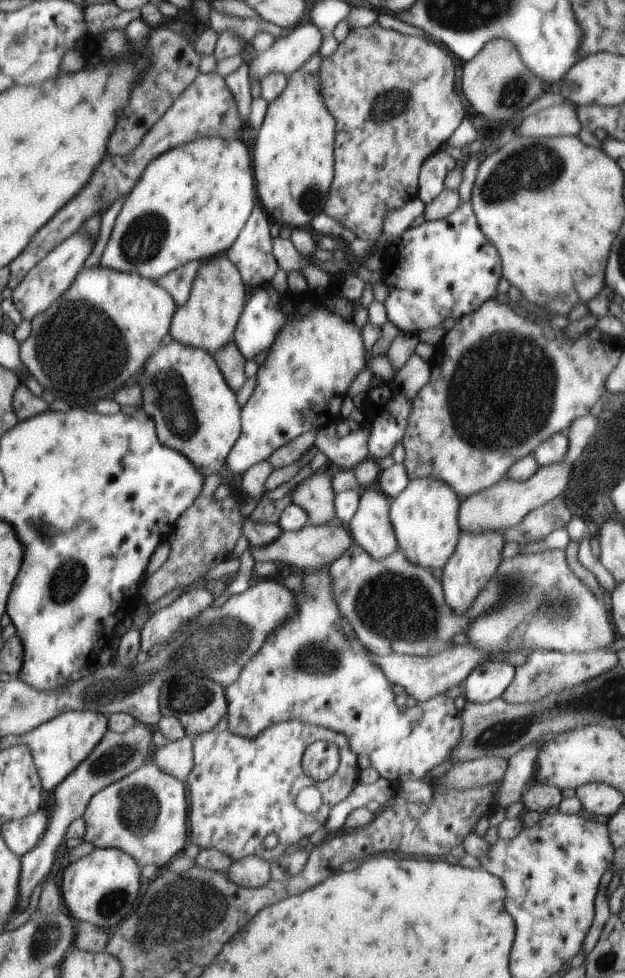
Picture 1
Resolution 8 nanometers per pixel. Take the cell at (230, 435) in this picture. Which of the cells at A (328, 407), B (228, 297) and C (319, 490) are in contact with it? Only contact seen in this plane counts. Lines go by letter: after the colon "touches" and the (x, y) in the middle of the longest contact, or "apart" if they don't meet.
A: touches (237, 437)
B: touches (193, 347)
C: apart

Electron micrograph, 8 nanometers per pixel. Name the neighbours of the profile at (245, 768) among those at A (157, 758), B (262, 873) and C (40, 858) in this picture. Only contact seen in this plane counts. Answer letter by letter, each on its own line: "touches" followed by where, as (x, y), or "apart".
A: touches (192, 759)
B: touches (253, 855)
C: apart

